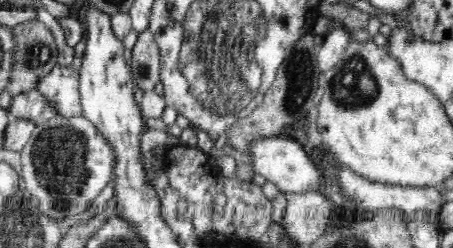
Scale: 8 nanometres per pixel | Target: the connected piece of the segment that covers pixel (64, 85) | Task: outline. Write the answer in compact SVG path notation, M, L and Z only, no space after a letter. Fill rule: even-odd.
M57 63L53 71L45 75L35 88L55 104L61 116L79 117L83 115L79 85L79 72L68 70Z

